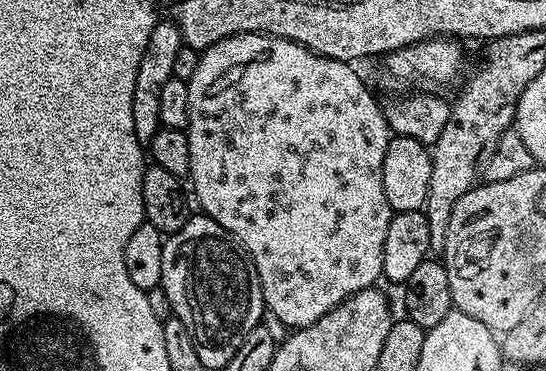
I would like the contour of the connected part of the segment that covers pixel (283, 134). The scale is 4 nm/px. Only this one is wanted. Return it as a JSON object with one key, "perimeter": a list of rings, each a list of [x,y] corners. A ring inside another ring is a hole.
{"perimeter":[[[241,33],[217,41],[217,45],[202,52],[193,77],[187,80],[189,121],[185,130],[189,137],[189,187],[191,183],[195,190],[195,199],[199,202],[198,210],[217,221],[217,225],[224,227],[246,249],[259,274],[266,310],[270,314],[272,311],[287,329],[313,325],[318,318],[361,289],[376,286],[383,273],[385,232],[389,229],[393,214],[385,197],[383,166],[385,149],[393,138],[393,132],[387,126],[380,100],[375,100],[374,93],[363,84],[362,77],[353,68],[351,63],[318,55],[305,49],[300,43],[276,35]]]}

